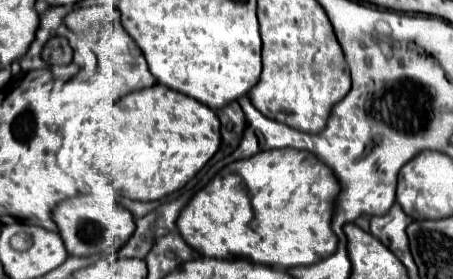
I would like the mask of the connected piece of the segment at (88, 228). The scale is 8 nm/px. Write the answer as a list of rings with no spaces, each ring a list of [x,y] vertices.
[[[74,196],[60,202],[52,210],[52,220],[58,226],[60,236],[64,238],[64,246],[68,246],[68,254],[72,256],[92,256],[106,248],[110,248],[116,240],[126,242],[134,230],[134,216],[120,202],[98,202],[92,196]]]

